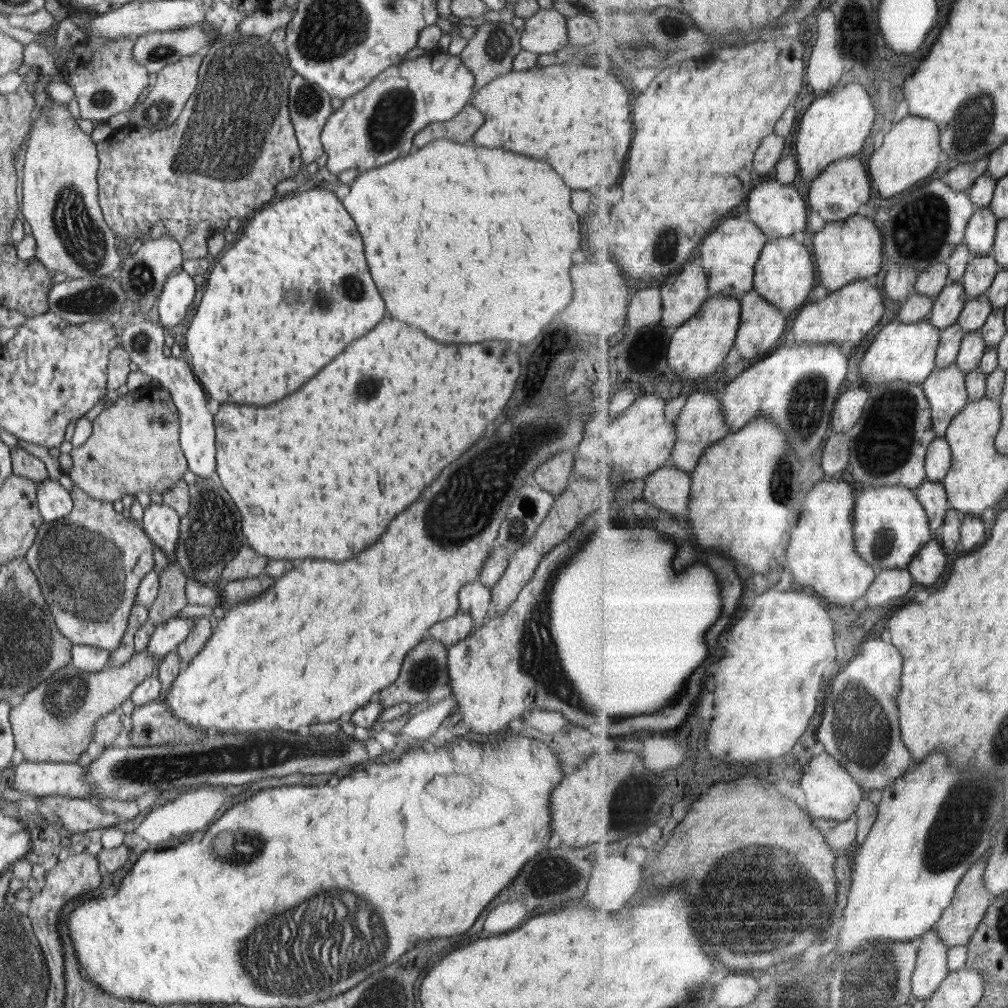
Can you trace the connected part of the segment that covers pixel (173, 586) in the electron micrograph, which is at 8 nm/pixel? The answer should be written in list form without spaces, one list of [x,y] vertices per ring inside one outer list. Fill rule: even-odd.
[[[169,556],[169,564],[159,572],[159,592],[156,601],[149,609],[148,620],[156,626],[172,617],[176,617],[186,606],[185,587],[188,582],[181,568],[174,564],[174,557]]]

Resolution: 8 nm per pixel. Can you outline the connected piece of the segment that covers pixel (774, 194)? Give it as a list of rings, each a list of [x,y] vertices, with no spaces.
[[[777,179],[768,180],[755,188],[745,212],[772,239],[801,236],[803,230],[810,226],[810,206],[806,204],[802,192],[793,184],[784,184]]]

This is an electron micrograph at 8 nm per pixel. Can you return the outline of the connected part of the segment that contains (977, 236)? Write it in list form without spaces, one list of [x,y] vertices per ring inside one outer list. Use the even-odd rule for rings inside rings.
[[[992,206],[981,208],[967,232],[967,245],[980,256],[995,256],[1001,218]]]

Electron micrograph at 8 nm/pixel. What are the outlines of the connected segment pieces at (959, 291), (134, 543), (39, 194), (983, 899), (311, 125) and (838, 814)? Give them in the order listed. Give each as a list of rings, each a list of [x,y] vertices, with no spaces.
[[[964,281],[947,286],[935,302],[932,325],[942,329],[958,325],[970,299]]]
[[[76,486],[70,494],[74,510],[64,519],[44,522],[24,558],[37,576],[58,630],[72,646],[88,645],[112,652],[121,644],[126,632],[142,579],[154,569],[153,542],[145,534],[142,524],[134,519],[128,520],[128,515],[122,515],[121,509],[115,504],[98,501]]]
[[[60,103],[35,110],[32,127],[24,153],[22,171],[22,211],[21,218],[30,224],[37,247],[34,258],[42,262],[49,271],[65,272],[70,279],[89,276],[108,277],[120,266],[120,251],[117,238],[107,225],[101,206],[96,172],[99,169],[97,144],[90,135],[84,133],[74,120],[69,108]]]
[[[981,860],[971,868],[967,878],[963,880],[963,884],[959,887],[959,896],[957,896],[955,903],[950,908],[947,908],[943,919],[938,923],[936,929],[941,932],[945,943],[952,947],[956,945],[969,945],[973,941],[975,934],[987,919],[991,906],[995,903],[997,896],[987,885],[988,867],[989,860]]]
[[[300,74],[290,82],[288,108],[304,164],[324,154],[321,132],[334,113],[330,99],[322,87],[308,82]]]
[[[828,751],[812,759],[800,784],[806,792],[807,810],[814,818],[836,819],[839,822],[848,820],[858,812],[860,804],[864,802],[863,784],[840,762],[837,756]]]

